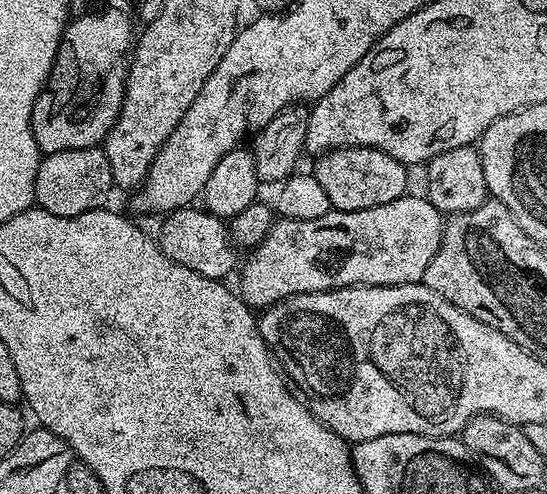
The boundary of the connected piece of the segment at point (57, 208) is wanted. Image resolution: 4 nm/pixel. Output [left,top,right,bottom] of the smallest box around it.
[35,147,115,216]

